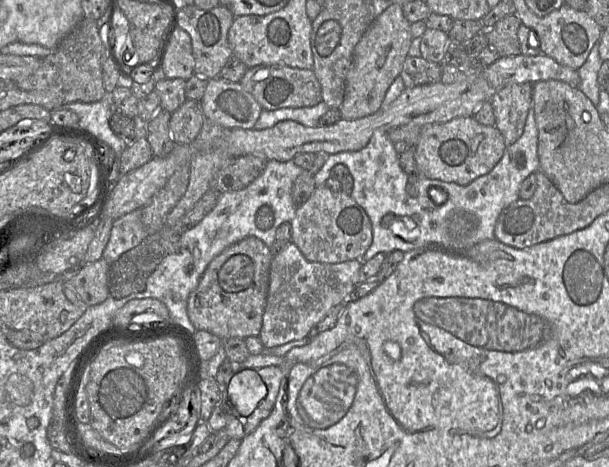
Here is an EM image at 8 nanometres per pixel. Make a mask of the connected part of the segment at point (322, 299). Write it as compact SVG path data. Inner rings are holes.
M290 242L274 254L270 265L270 278L266 307L263 313L262 327L258 337L264 350L283 345L293 340L305 338L311 328L320 322L333 307L344 304L348 295L358 283L362 262L352 259L341 263L320 263L308 261L299 248Z

